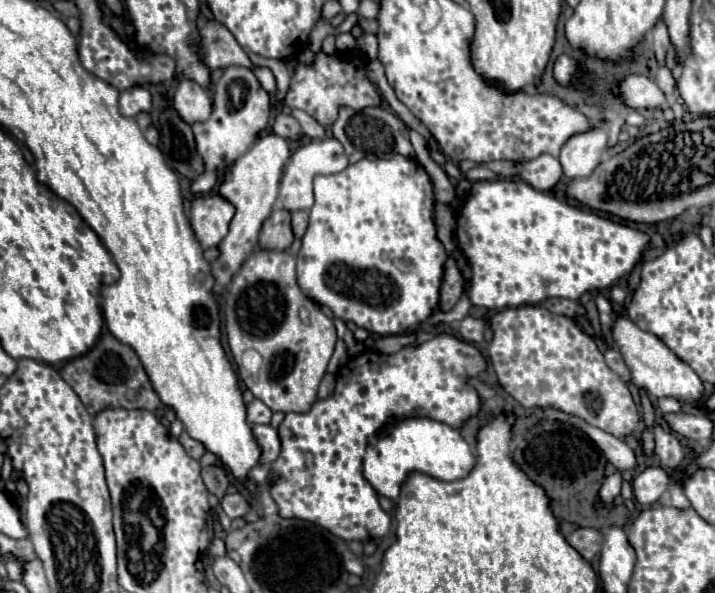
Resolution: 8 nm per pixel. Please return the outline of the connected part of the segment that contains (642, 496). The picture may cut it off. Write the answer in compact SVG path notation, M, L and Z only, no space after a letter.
M647 467L633 481L633 495L641 505L655 503L669 485L669 473L663 467Z

